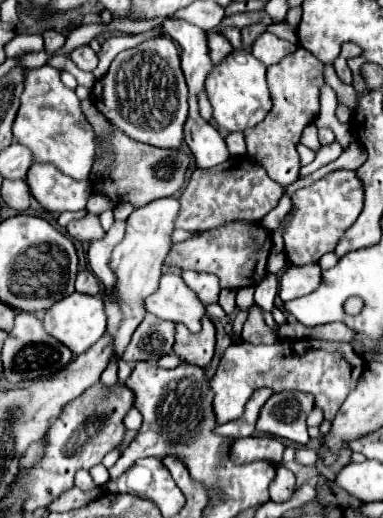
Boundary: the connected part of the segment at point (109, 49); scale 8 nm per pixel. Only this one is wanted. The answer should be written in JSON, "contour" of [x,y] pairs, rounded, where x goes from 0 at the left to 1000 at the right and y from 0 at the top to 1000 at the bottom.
{"contour":[[[279,75],[279,79],[269,79],[264,98],[258,98],[258,124],[243,137],[248,151],[253,154],[264,153],[279,141],[279,133],[290,125],[290,118],[300,114],[300,106],[326,98],[326,95],[342,95],[342,91],[347,91],[342,75]]]}

